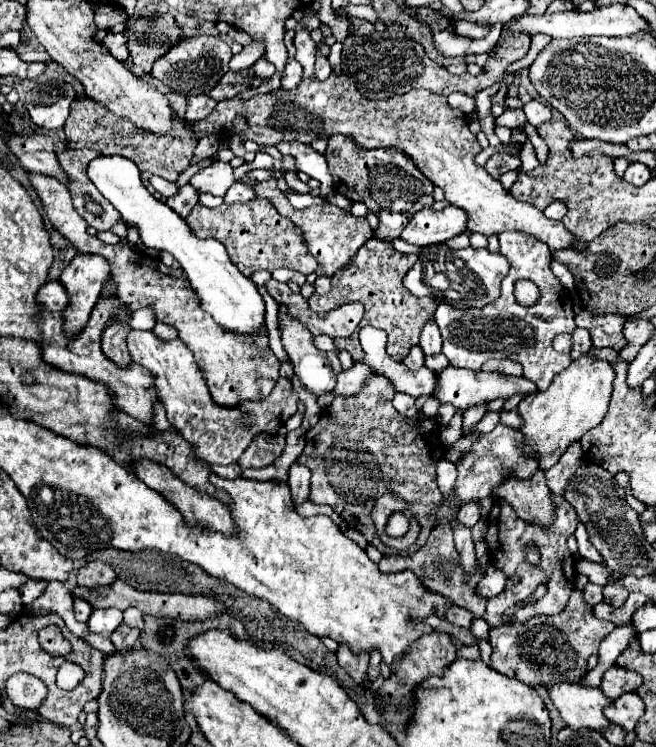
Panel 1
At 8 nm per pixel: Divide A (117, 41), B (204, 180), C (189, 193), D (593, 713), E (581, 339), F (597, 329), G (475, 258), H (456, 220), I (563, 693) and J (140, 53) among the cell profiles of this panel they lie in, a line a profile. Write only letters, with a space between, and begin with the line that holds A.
A
B
C
D I
E
F
G
H
J

